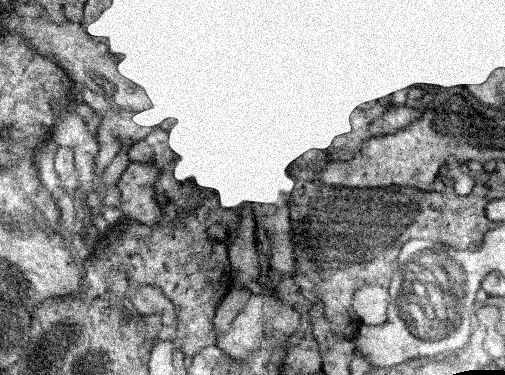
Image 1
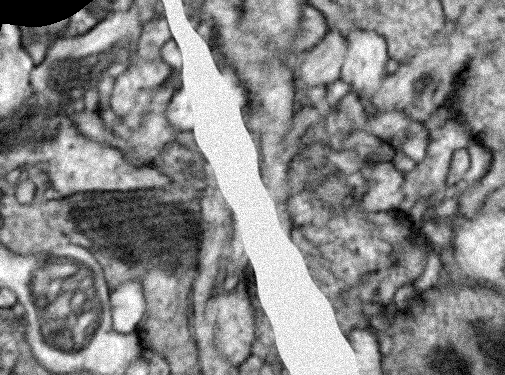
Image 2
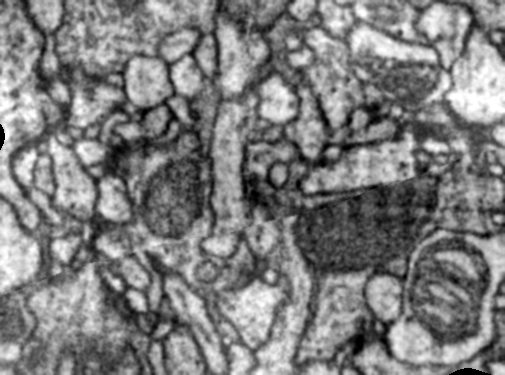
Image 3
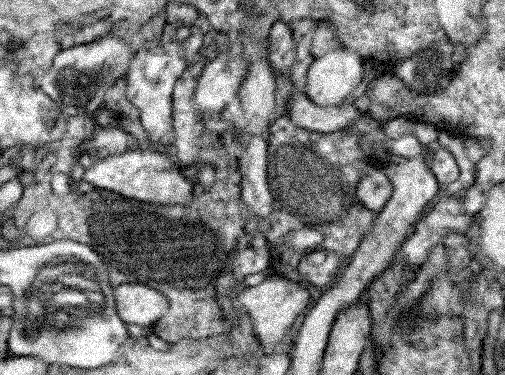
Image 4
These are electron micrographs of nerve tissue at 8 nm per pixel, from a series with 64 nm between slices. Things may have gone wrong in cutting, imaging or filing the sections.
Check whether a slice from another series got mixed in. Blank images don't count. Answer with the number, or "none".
none

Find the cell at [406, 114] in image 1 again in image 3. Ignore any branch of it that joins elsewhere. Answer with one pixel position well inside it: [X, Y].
[384, 129]

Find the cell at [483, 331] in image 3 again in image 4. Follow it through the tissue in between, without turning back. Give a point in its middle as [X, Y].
[61, 315]

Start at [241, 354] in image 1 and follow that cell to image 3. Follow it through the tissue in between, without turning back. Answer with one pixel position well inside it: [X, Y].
[252, 310]

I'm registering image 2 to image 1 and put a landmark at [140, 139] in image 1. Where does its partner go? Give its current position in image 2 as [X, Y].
[382, 140]

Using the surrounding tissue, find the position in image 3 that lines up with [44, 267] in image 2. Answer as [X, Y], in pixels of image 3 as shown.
[465, 252]

